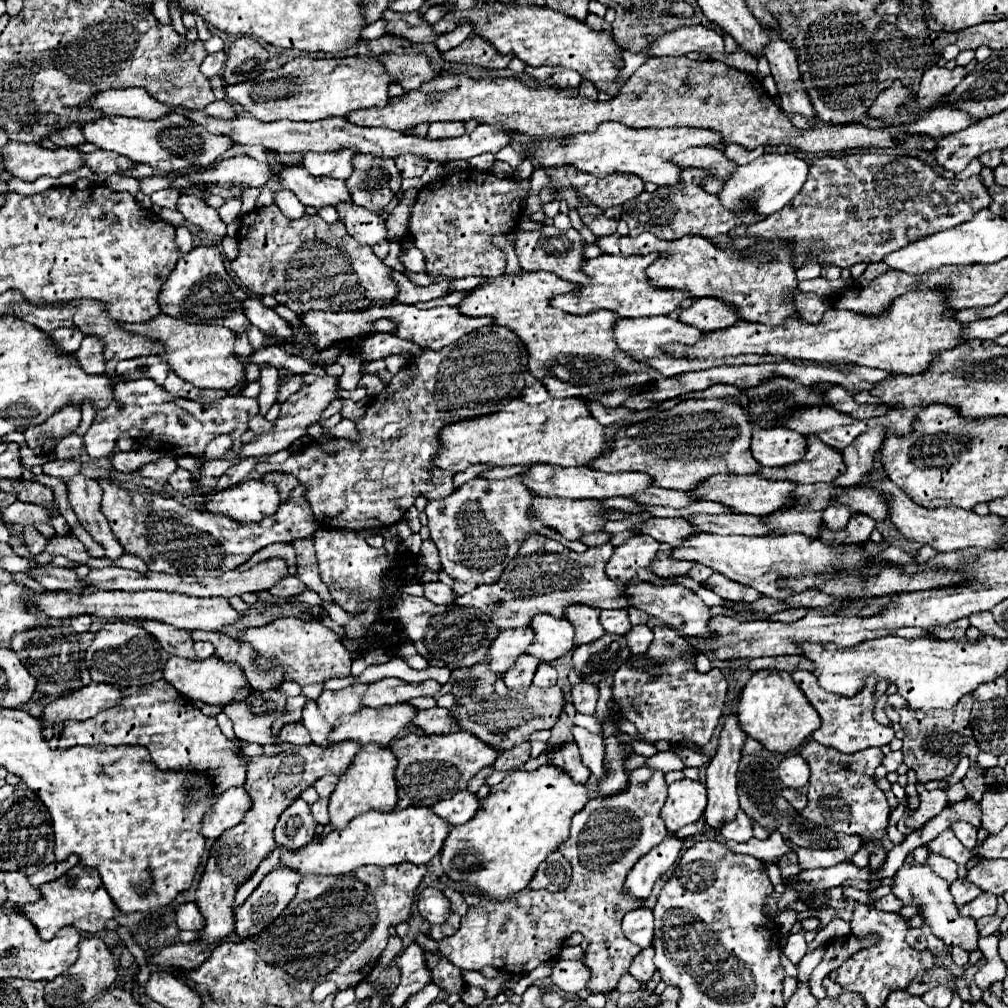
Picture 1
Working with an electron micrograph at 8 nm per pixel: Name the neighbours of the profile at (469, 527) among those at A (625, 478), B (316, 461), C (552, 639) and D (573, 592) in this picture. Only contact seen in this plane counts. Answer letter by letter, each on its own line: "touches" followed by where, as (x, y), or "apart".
A: touches (526, 486)
B: touches (443, 497)
C: apart
D: touches (522, 544)

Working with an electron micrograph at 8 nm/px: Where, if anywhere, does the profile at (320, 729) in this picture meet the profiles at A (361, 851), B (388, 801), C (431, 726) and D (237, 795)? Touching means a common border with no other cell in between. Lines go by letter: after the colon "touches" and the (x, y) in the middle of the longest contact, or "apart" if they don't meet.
A: apart
B: apart
C: apart
D: apart

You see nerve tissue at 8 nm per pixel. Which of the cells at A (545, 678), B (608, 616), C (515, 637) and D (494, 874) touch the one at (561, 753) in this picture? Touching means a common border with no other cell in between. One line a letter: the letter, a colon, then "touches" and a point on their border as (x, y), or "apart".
A: apart
B: apart
C: apart
D: touches (567, 772)

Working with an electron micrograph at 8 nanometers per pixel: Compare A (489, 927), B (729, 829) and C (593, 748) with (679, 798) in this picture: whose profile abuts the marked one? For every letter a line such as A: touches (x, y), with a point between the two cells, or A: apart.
A: touches (662, 807)
B: apart
C: apart

